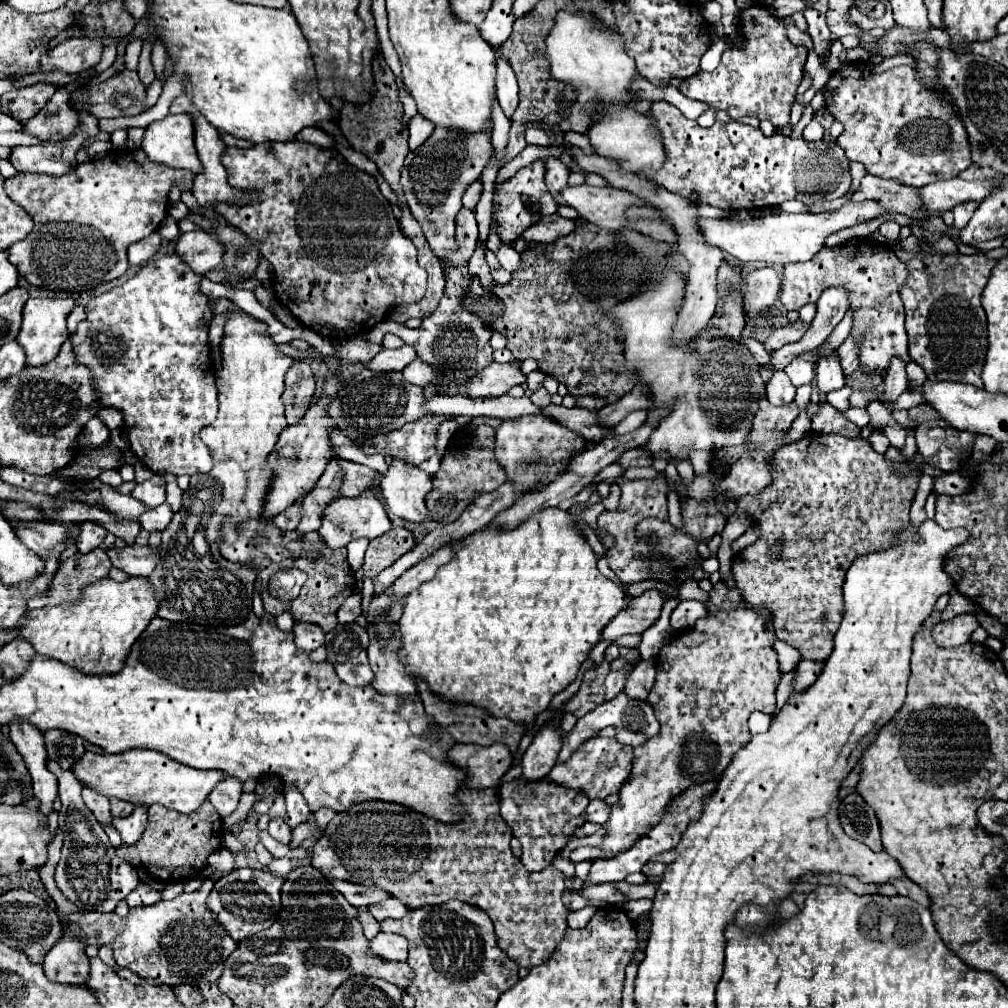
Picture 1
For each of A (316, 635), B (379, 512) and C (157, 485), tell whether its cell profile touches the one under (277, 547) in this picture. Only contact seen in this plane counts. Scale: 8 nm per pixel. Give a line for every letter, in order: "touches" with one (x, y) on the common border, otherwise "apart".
A: touches (314, 623)
B: touches (326, 544)
C: apart

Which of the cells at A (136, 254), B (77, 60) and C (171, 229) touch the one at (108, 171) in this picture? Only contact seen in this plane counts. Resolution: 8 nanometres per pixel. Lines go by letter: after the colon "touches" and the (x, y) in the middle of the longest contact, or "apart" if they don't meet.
A: touches (137, 241)
B: apart
C: touches (161, 223)

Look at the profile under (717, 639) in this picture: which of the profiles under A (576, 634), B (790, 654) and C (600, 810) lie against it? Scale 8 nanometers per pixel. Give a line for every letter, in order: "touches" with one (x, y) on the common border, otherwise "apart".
A: apart
B: touches (777, 657)
C: touches (607, 816)

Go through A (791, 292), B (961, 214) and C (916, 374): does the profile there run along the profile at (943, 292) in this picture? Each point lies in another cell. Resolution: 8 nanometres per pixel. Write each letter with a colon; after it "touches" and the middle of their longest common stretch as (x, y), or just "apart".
A: touches (903, 304)
B: apart
C: touches (919, 366)

